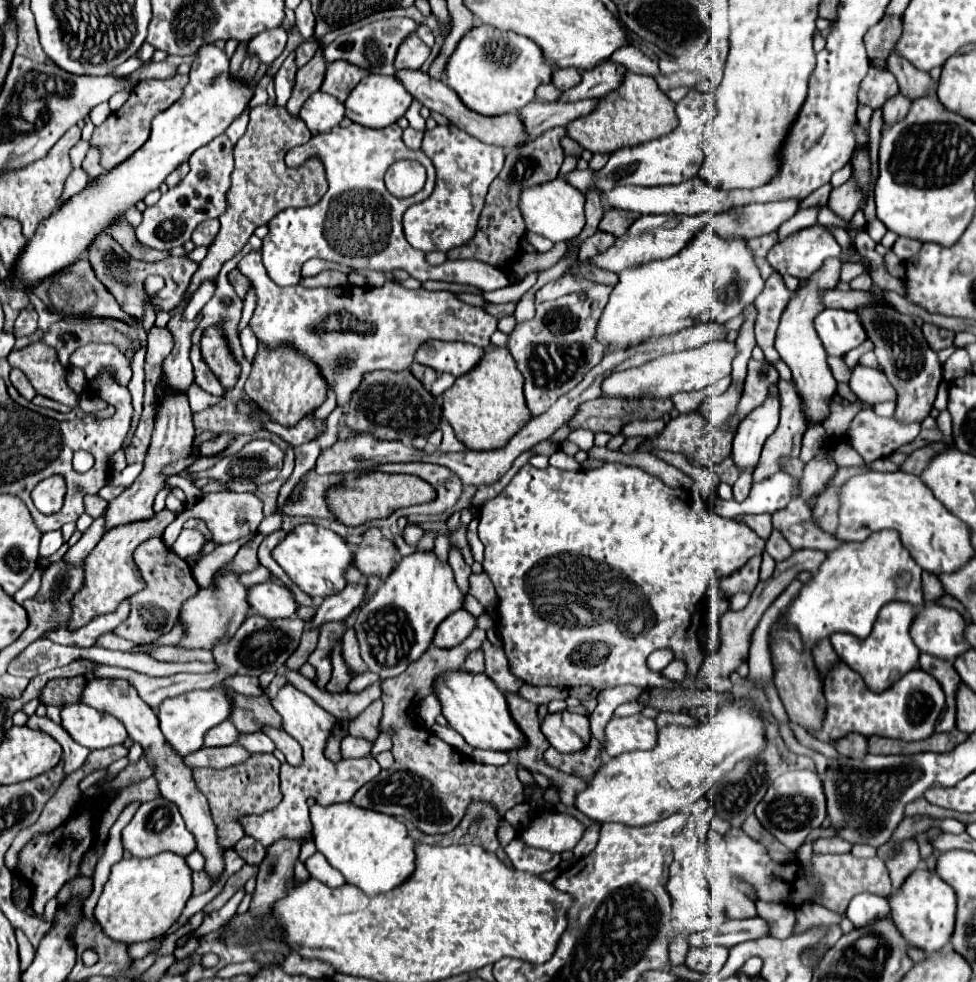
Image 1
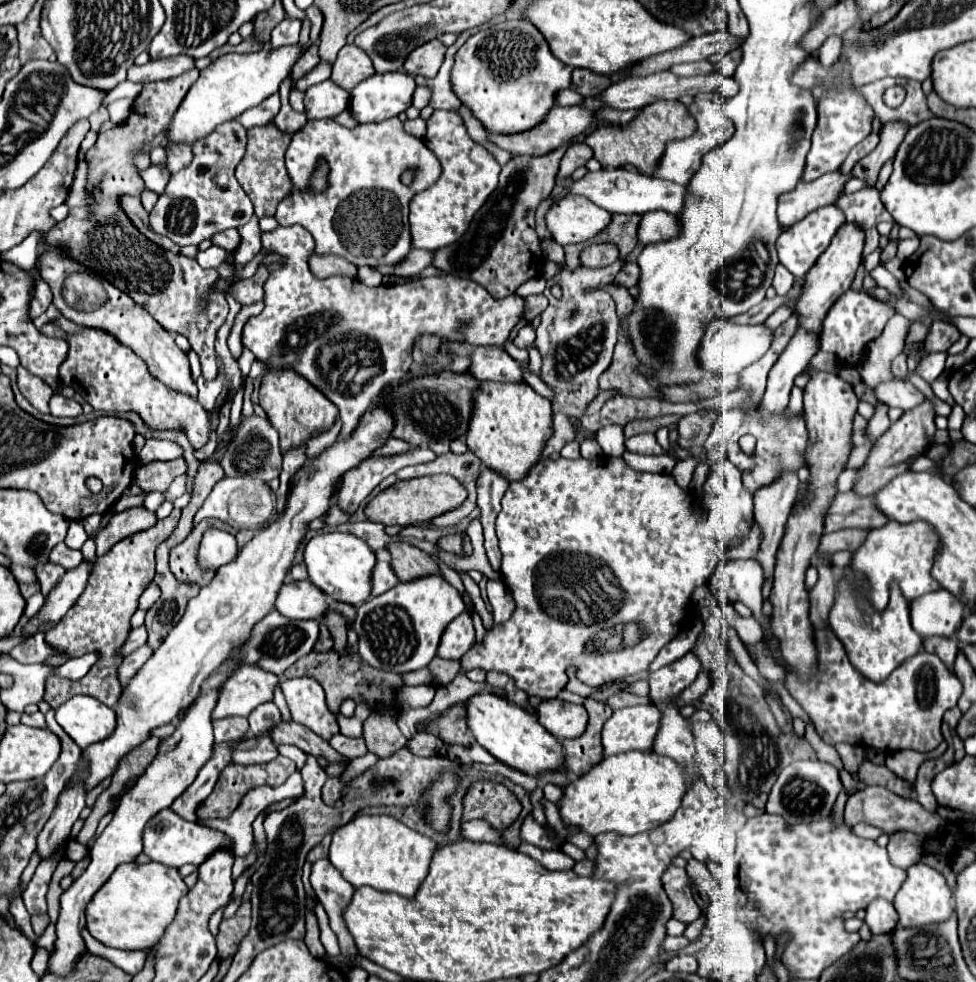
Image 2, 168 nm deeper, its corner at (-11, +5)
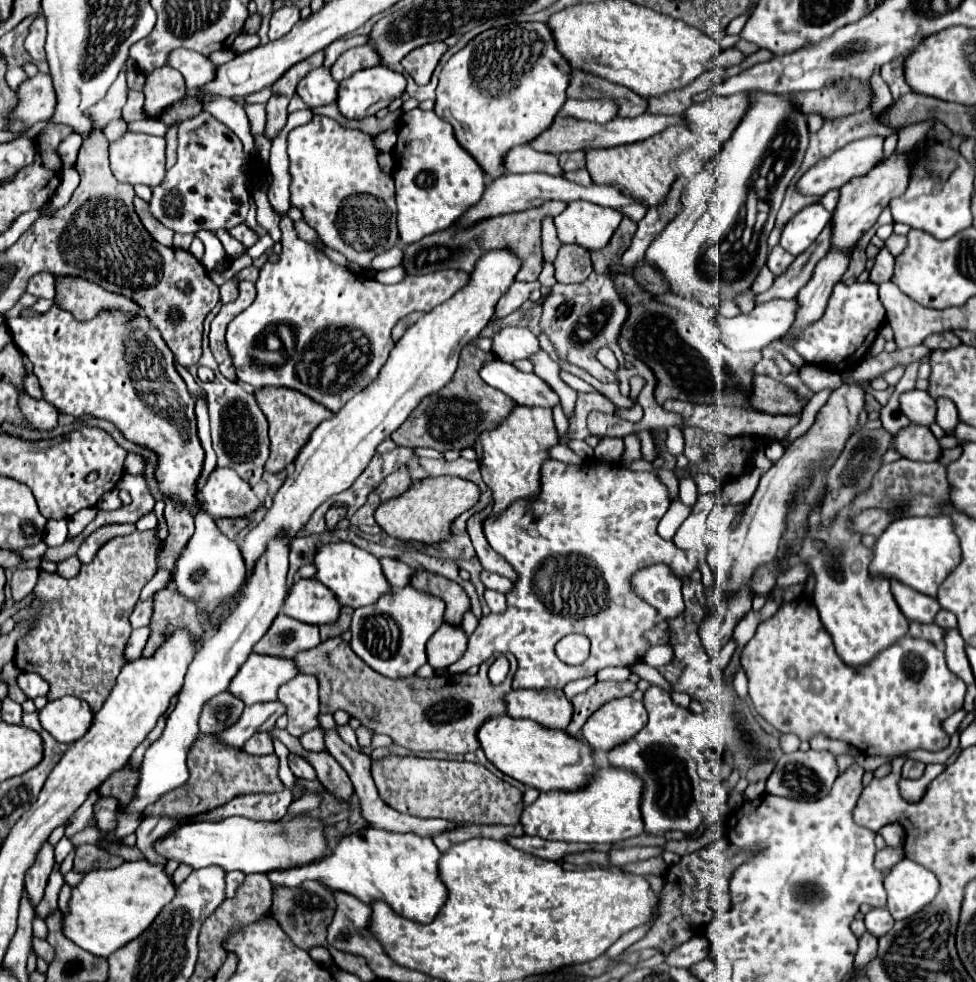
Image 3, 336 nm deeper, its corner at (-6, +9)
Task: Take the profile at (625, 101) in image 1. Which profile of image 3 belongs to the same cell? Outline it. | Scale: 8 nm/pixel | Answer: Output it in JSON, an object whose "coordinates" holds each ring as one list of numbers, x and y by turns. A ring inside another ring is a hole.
{"coordinates":[[675,124,667,128,665,132,659,132,657,136,651,136,649,140,637,142,637,144,623,144,617,148,589,148,587,154,587,170,591,174,591,180,597,184,617,184,623,192,629,192,631,196,637,196,645,200,645,206,661,204,675,180,675,174,671,170,671,160,685,150,687,146,695,144,695,134,683,126]]}

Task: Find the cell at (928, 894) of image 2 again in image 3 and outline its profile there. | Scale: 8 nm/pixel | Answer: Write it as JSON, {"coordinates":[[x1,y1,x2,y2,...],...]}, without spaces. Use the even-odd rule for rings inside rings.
{"coordinates":[[903,858,885,876,887,910,895,920,909,918,931,904,939,892,937,876,915,860]]}

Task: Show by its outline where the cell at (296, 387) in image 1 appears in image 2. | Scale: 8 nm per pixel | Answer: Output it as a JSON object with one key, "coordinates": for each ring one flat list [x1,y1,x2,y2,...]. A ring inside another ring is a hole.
{"coordinates":[[290,370,268,372,262,378,260,406,264,408,270,424,280,434,280,450,282,452,304,446,310,438,316,438,318,434,328,432,334,426,334,422,338,418,338,410,334,408,334,404,326,402,326,398,320,394,322,392,318,392,312,384,306,384,306,380,302,380,302,376,298,376,296,372,290,372]]}

